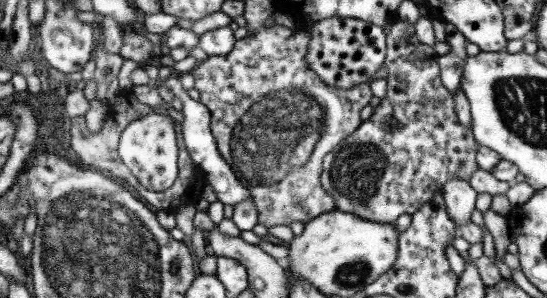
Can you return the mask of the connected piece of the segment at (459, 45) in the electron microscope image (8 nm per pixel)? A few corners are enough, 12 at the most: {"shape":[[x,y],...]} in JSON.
{"shape":[[444,23],[450,51],[438,59],[442,85],[454,97],[460,87],[466,39]]}

